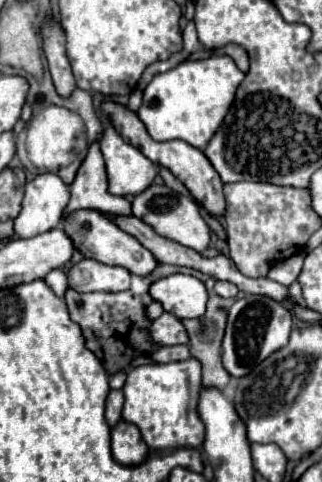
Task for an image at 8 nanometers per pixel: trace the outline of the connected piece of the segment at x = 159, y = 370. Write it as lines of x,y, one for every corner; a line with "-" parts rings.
195,357
177,363
151,363
129,369
123,385
123,419
137,425
151,451
175,447
199,447
205,427
197,415
197,395
201,391
201,363

